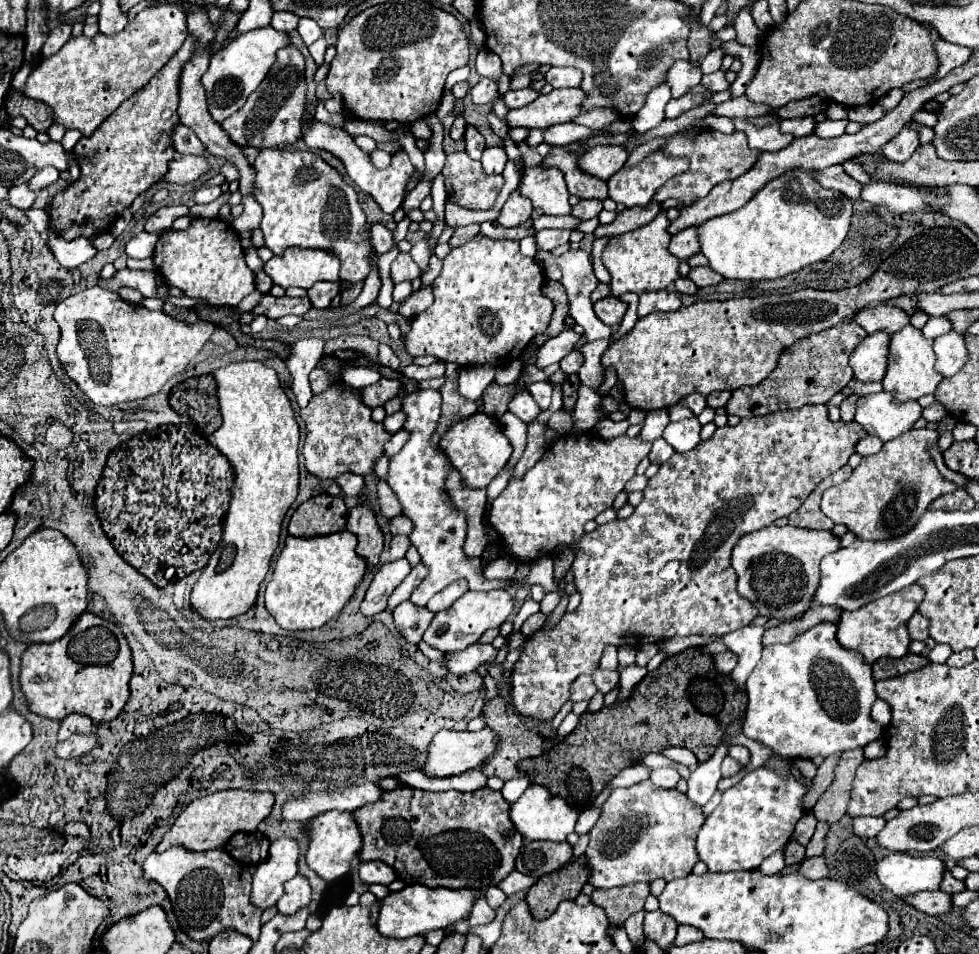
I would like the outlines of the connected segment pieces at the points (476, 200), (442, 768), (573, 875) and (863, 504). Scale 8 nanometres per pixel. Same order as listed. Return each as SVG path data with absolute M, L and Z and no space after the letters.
M467 152L447 156L445 168L447 198L469 210L489 210L503 186L503 176L487 176L481 162L471 160Z
M485 726L479 732L439 730L435 734L435 738L431 740L431 744L427 746L427 760L421 768L421 772L425 772L427 776L433 776L433 778L457 776L457 774L463 774L467 770L481 766L493 752L495 752L495 732L489 726Z
M585 856L575 860L567 870L547 874L541 880L537 880L537 884L529 888L529 894L525 898L533 918L543 920L555 912L559 902L575 900L587 880L589 870L585 866Z
M921 428L885 442L877 454L865 456L843 484L825 490L821 512L835 524L845 524L859 540L885 540L907 534L935 498L957 490L953 482L947 482L939 474L927 452L927 446L937 442L937 438L935 430Z

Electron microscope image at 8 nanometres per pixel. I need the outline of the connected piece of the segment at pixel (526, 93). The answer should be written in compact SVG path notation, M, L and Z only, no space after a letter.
M523 88L523 90L509 90L503 98L507 108L523 108L525 104L531 104L539 94L533 88Z

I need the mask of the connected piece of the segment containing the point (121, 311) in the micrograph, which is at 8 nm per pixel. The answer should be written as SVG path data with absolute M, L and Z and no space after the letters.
M99 286L87 288L57 304L53 318L61 328L57 358L89 402L113 406L157 394L163 384L183 372L213 334L211 322L183 324L175 318L129 304L119 294Z

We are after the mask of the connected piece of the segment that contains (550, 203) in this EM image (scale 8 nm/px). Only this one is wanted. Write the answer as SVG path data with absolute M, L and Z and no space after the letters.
M543 164L525 166L519 182L519 194L529 198L533 208L541 208L543 214L571 214L567 184L563 180L563 172L557 168L547 168Z

